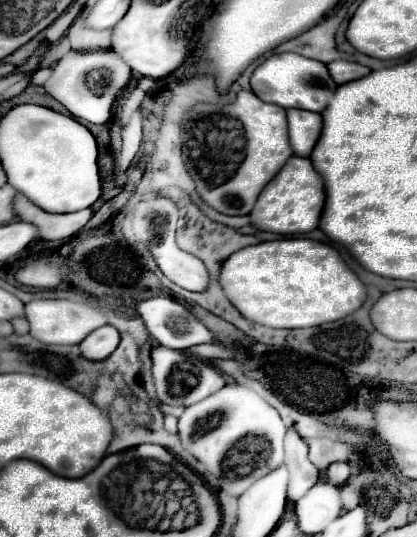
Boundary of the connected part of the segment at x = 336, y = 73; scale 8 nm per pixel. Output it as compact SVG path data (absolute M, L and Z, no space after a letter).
M343 59L331 61L327 67L329 67L329 73L331 73L331 77L335 79L337 85L361 79L361 77L365 77L365 75L371 73L369 67L359 65L359 63L351 63L351 61L343 61Z

